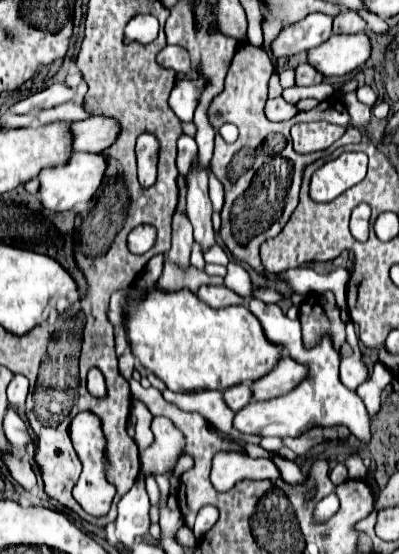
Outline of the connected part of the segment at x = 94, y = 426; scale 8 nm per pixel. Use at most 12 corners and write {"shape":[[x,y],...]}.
{"shape":[[80,412],[70,438],[82,462],[72,496],[104,516],[116,488],[106,479],[100,418]]}

